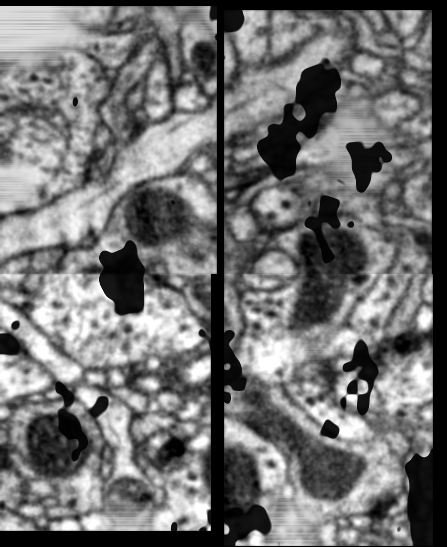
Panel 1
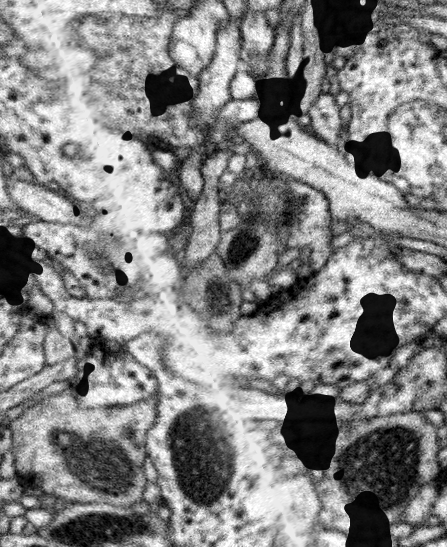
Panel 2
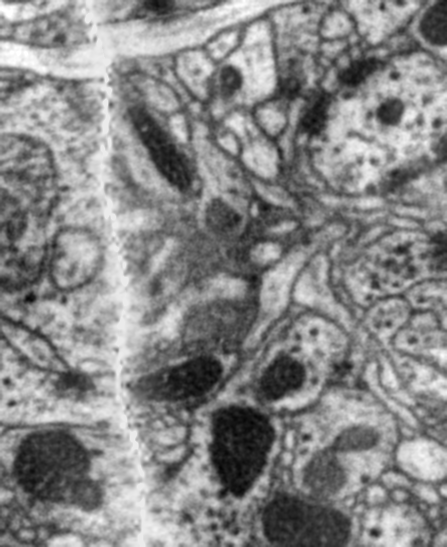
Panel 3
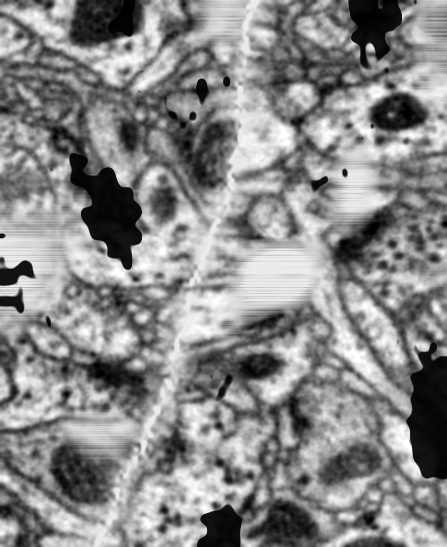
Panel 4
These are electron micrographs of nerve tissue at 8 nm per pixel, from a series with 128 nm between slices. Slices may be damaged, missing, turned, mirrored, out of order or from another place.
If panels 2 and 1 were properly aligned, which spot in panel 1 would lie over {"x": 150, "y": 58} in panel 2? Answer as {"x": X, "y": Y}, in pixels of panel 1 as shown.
{"x": 287, "y": 67}

